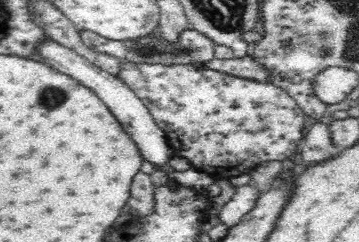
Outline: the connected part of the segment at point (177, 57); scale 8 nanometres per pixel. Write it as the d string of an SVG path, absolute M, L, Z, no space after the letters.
M192 28L182 32L179 41L173 43L166 43L164 39L155 35L142 37L138 41L111 41L107 38L100 37L99 34L91 33L84 29L81 29L79 33L81 34L82 42L85 42L86 46L89 46L92 50L102 54L110 54L122 61L129 60L130 62L148 62L166 65L189 63L203 68L205 62L210 62L215 57L215 42L205 34L195 31Z

